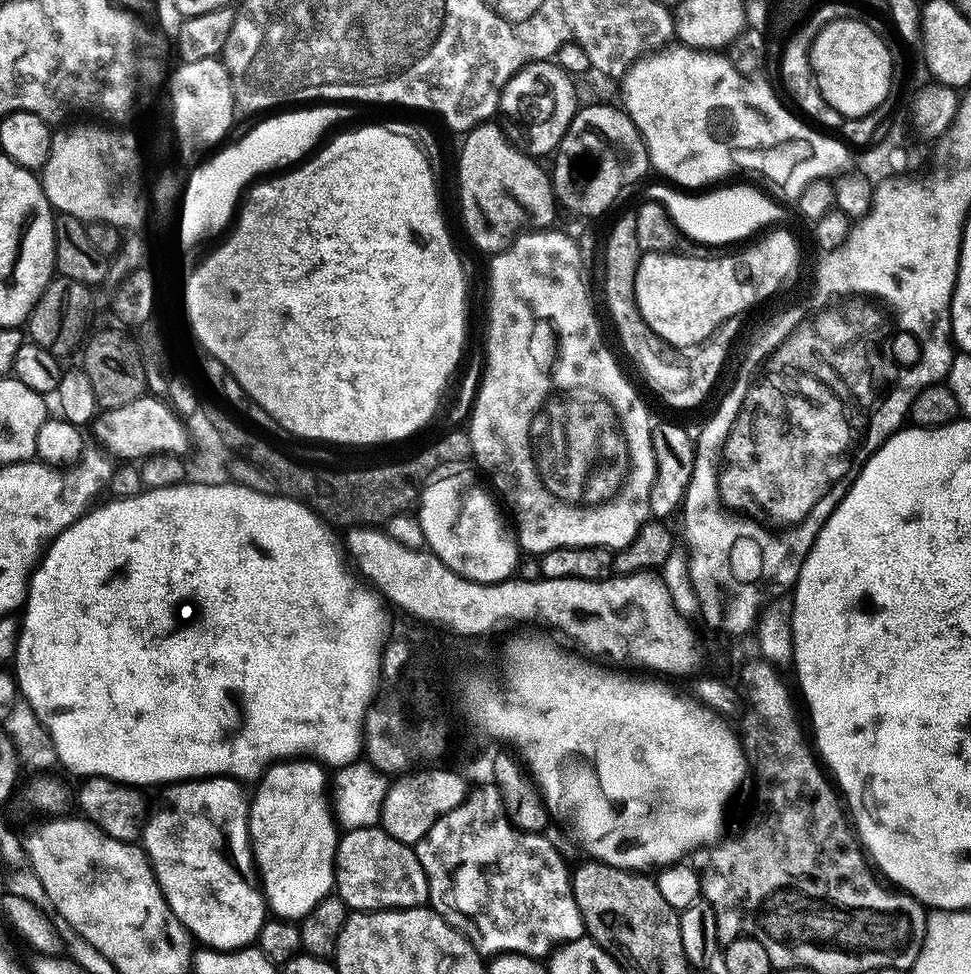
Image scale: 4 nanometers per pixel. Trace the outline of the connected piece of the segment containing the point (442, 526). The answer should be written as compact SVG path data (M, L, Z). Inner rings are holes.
M449 474L425 486L418 501L423 543L427 551L464 579L484 584L513 579L522 555L516 533L504 521L505 513L497 497L478 481L464 475L468 474Z

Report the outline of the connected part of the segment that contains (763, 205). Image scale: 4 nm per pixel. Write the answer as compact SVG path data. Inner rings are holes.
M664 182L659 183L653 186L652 192L650 192L651 199L659 200L660 205L666 209L678 227L691 240L696 240L700 244L739 245L749 238L755 237L761 230L775 225L772 223L780 216L779 206L762 189L751 188L748 184L729 183L727 186L716 186L711 190L693 194L691 191L681 190L679 187L669 186ZM739 240L744 241L739 242Z

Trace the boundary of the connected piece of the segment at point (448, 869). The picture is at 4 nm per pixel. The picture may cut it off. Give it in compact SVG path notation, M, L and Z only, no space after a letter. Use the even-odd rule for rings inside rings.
M488 782L485 788L473 787L467 798L457 808L450 810L430 828L430 834L415 844L416 857L422 862L422 870L428 879L428 904L436 911L442 919L450 922L460 930L460 933L471 942L482 954L499 954L502 952L517 952L523 956L533 958L544 958L562 944L568 944L571 940L581 939L585 935L584 919L578 910L578 902L572 893L572 878L569 865L566 863L560 851L552 845L551 839L544 832L523 832L512 823L508 811L504 809L504 799L497 790L495 783Z

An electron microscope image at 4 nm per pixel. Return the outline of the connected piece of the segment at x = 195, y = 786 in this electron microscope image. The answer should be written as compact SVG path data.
M208 776L205 780L182 780L178 784L167 785L163 789L164 801L151 809L150 815L142 825L142 847L152 863L152 869L156 874L156 881L166 898L168 905L182 922L182 926L203 947L214 948L217 952L233 952L236 948L247 948L255 945L260 938L260 931L264 921L269 919L270 909L264 898L264 889L258 879L258 869L252 855L252 835L248 829L249 797L244 797L245 785L239 780L233 780L230 776Z

